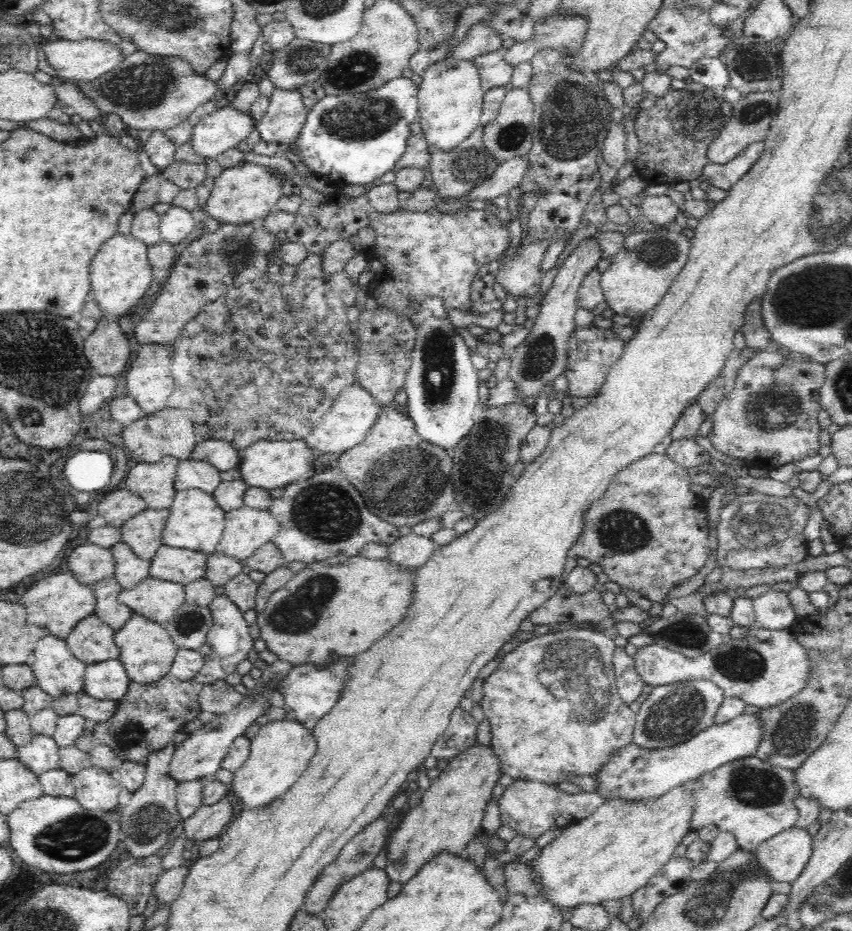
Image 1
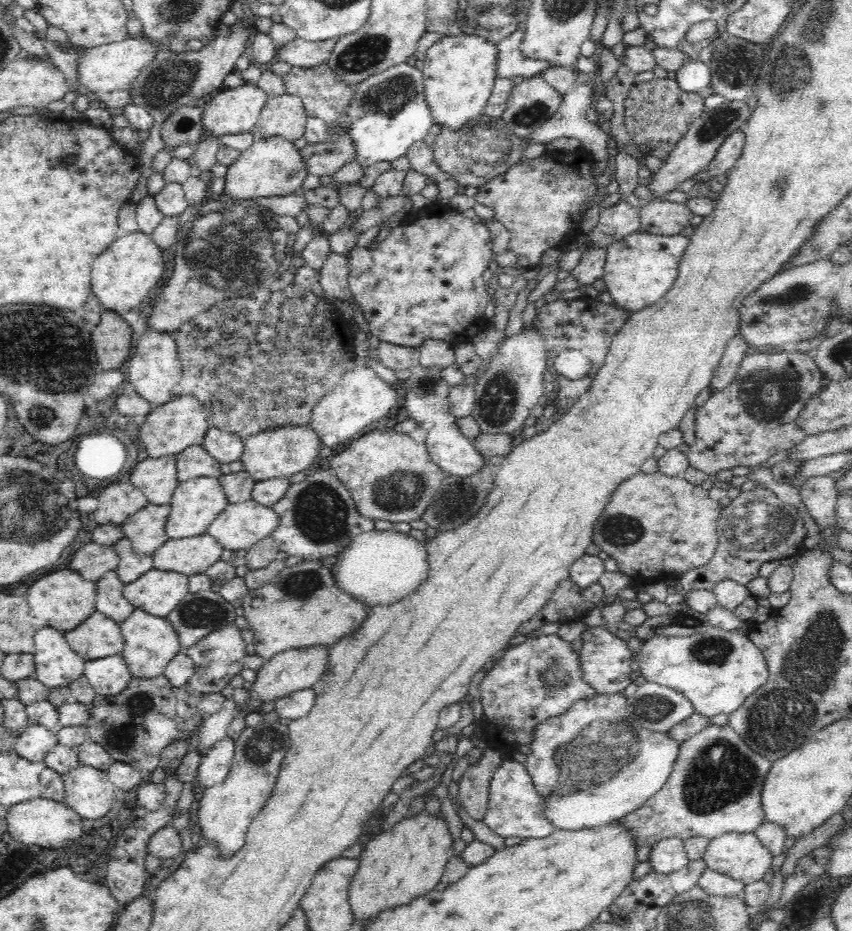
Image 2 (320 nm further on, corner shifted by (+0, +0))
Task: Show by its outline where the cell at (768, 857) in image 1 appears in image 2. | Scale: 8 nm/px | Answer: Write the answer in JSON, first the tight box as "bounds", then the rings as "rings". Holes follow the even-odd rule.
{"bounds":[703,832,780,884],"rings":[[[728,832],[728,834],[722,834],[722,836],[712,839],[703,859],[707,869],[726,874],[744,884],[769,878],[780,860],[780,858],[772,856],[771,852],[760,844],[754,833],[740,834],[736,832]]]}

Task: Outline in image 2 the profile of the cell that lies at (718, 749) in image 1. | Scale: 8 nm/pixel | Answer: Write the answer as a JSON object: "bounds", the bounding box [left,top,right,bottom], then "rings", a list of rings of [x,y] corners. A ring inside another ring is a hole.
{"bounds":[524,692,682,830],"rings":[[[624,692],[596,694],[596,698],[590,700],[576,700],[566,714],[544,720],[534,732],[524,767],[543,800],[544,817],[555,829],[581,830],[610,825],[640,808],[666,784],[682,742],[663,732],[640,727],[632,715],[624,711],[627,702]]]}

